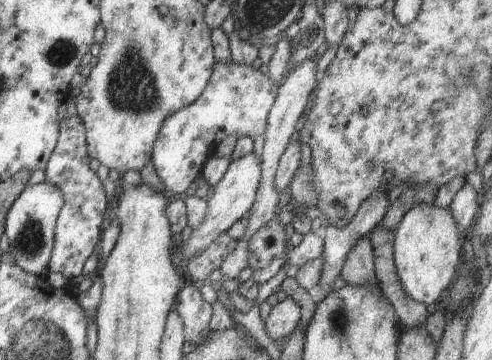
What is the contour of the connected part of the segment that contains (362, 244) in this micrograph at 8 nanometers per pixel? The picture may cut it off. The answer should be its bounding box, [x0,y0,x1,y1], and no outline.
[341,235,378,286]

